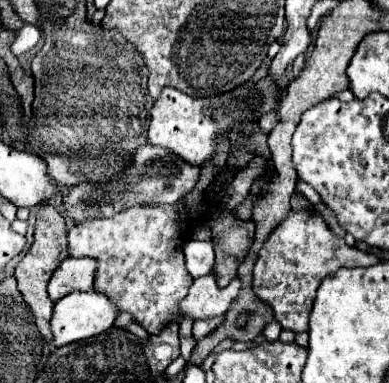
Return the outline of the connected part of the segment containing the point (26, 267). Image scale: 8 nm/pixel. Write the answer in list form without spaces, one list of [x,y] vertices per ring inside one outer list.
[[[42,204],[40,210],[36,212],[34,242],[30,246],[30,252],[16,266],[16,280],[18,280],[18,290],[22,292],[22,298],[26,300],[26,304],[32,308],[34,318],[36,318],[36,326],[38,326],[38,330],[44,336],[46,342],[52,340],[50,318],[52,318],[52,308],[54,308],[54,304],[48,298],[46,286],[50,282],[52,272],[60,266],[60,262],[64,258],[68,258],[66,248],[68,248],[68,240],[66,240],[66,220],[64,220],[64,216],[58,210],[54,210],[54,206]]]

